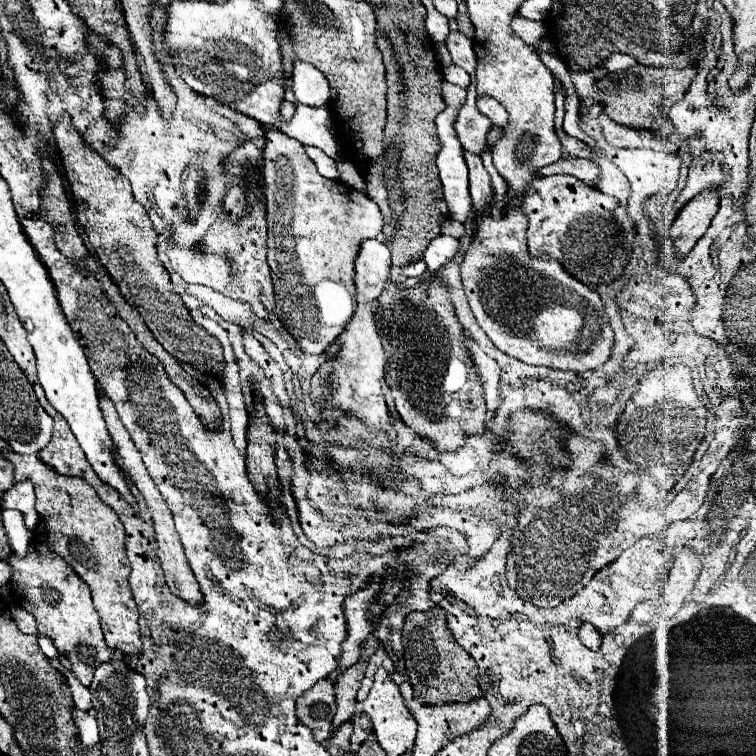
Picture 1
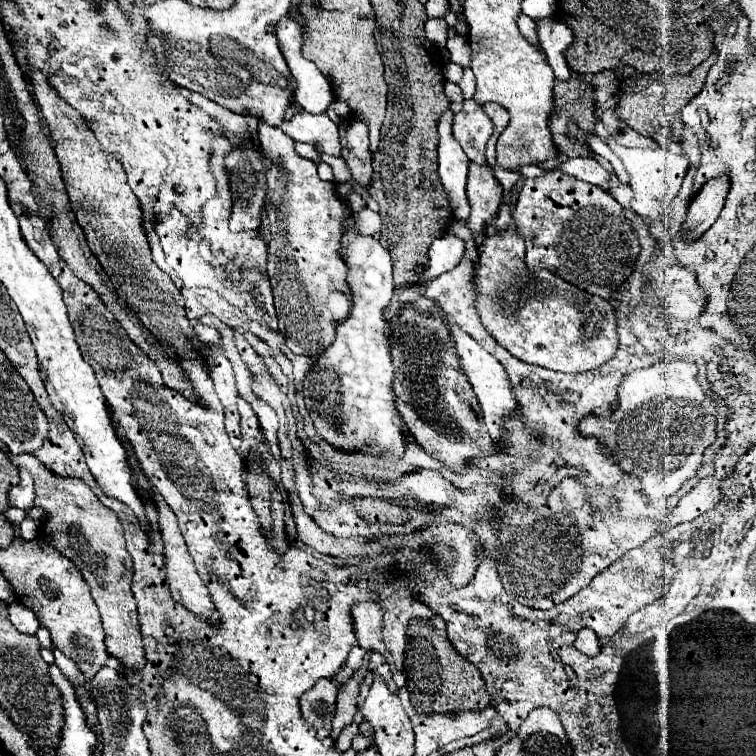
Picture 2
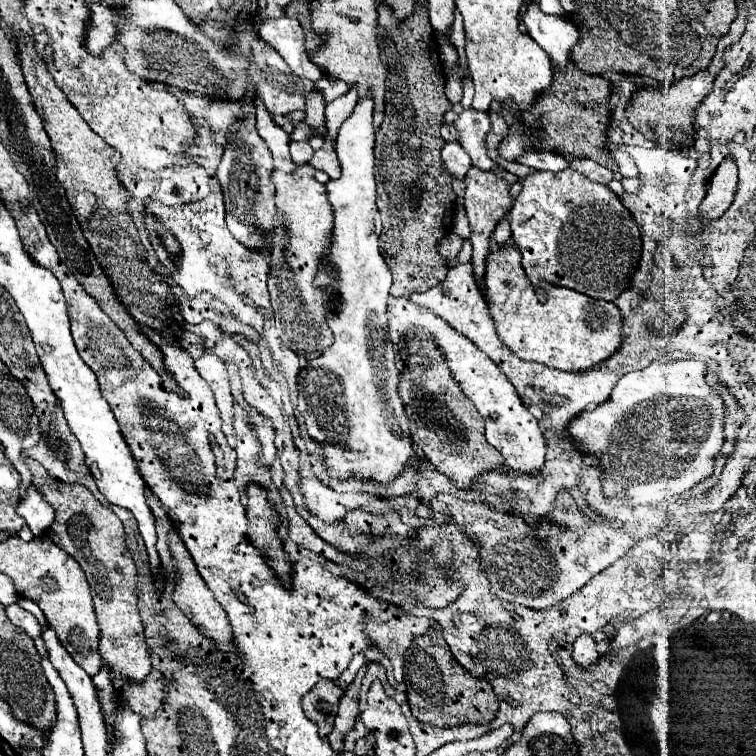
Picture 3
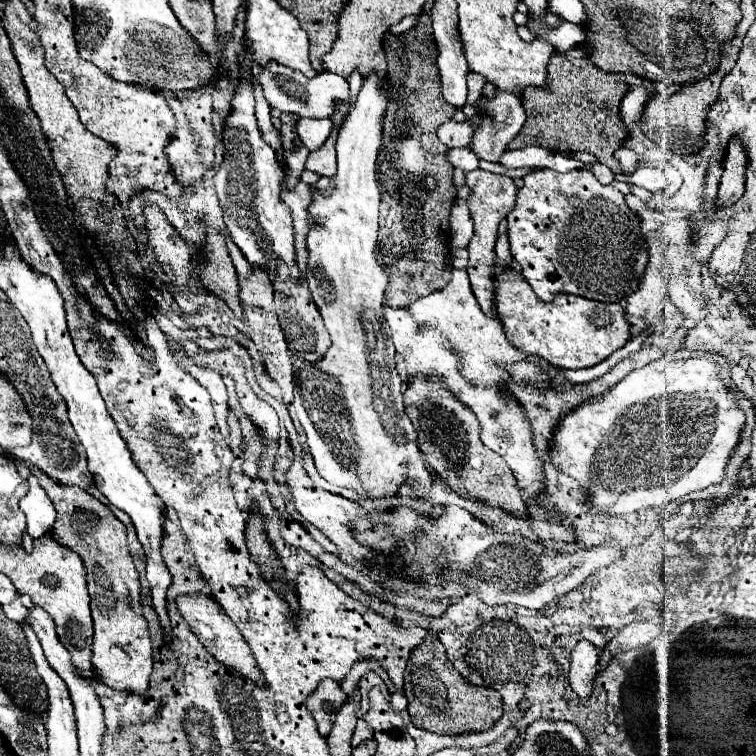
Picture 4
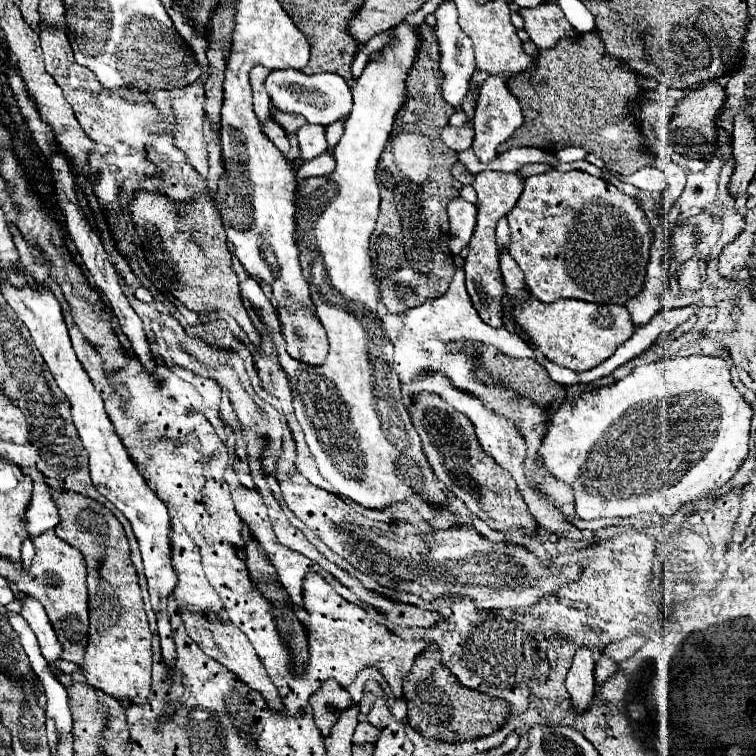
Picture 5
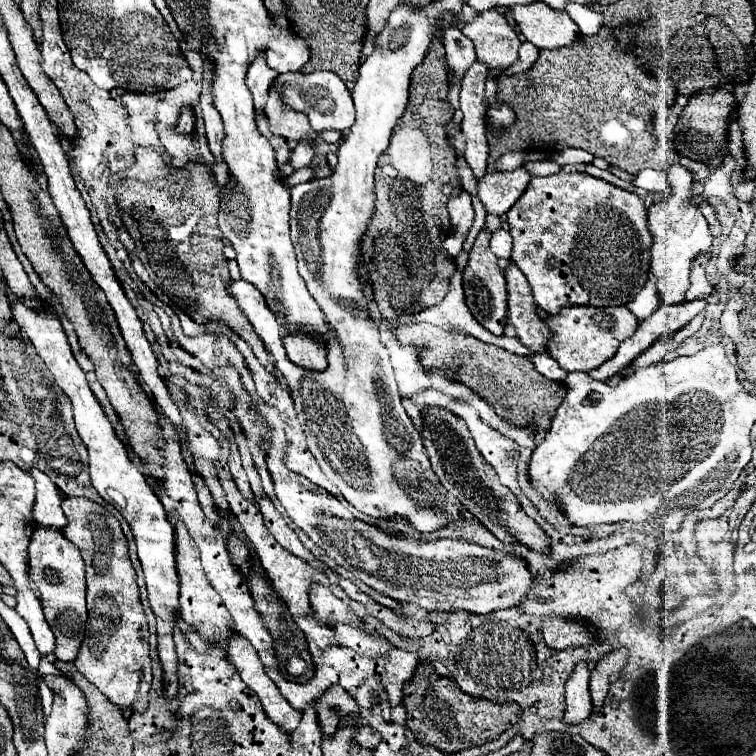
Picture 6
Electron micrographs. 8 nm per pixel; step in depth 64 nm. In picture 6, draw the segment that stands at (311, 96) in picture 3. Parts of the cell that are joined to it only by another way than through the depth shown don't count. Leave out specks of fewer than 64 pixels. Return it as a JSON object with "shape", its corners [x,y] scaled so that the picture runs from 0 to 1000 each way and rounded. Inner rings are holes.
{"shape":[[[418,183],[407,185],[407,190],[394,190],[384,206],[384,217],[389,225],[407,220],[413,214],[413,206],[418,204]]]}

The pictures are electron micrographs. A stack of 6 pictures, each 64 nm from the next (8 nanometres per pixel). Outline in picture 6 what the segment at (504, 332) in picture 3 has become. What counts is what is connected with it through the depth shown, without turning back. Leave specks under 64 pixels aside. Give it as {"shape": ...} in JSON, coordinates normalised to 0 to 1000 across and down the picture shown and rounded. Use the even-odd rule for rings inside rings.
{"shape":[[[828,405],[743,407],[735,418],[720,418],[720,429],[725,429],[730,439],[722,466],[738,479],[741,487],[751,492],[780,492],[783,487],[791,487],[804,474],[810,474],[817,463],[817,455],[833,447],[844,434],[844,423]]]}

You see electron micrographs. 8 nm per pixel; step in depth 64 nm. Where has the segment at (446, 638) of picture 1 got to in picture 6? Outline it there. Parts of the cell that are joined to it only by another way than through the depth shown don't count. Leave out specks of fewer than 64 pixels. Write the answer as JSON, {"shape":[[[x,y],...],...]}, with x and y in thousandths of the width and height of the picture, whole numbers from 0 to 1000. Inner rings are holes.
{"shape":[[[556,876],[556,881],[550,881],[550,892],[534,905],[532,929],[540,944],[537,960],[558,984],[571,984],[585,995],[606,995],[619,987],[648,981],[688,952],[688,937],[683,929],[656,931],[651,926],[619,921],[616,915],[608,915],[606,905],[593,894],[577,894],[566,876]]]}

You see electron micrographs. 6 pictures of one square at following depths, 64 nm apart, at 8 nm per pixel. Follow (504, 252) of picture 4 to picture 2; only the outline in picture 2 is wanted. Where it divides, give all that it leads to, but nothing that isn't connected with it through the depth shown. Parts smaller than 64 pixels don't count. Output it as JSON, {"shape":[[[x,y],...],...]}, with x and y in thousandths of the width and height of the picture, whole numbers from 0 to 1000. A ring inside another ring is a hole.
{"shape":[[[661,270],[661,275],[659,275],[659,280],[656,280],[656,286],[653,286],[653,302],[656,304],[664,304],[664,302],[672,302],[672,296],[677,296],[680,291],[677,291],[677,278],[675,278],[675,272],[672,270]]]}

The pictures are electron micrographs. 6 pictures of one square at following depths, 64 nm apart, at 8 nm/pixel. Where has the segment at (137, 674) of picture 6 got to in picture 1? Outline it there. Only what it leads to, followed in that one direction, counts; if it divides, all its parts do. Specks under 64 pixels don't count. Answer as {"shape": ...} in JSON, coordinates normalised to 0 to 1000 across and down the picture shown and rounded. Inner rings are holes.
{"shape":[[[3,598],[3,603],[19,616],[19,638],[40,635],[45,640],[48,677],[53,683],[45,709],[50,717],[61,717],[71,730],[77,730],[106,767],[119,775],[143,857],[156,857],[169,868],[183,865],[188,854],[183,804],[169,772],[172,743],[164,728],[167,704],[153,677],[130,659],[127,648],[114,635],[69,624],[69,619],[63,619],[48,601],[29,603],[21,598]]]}

